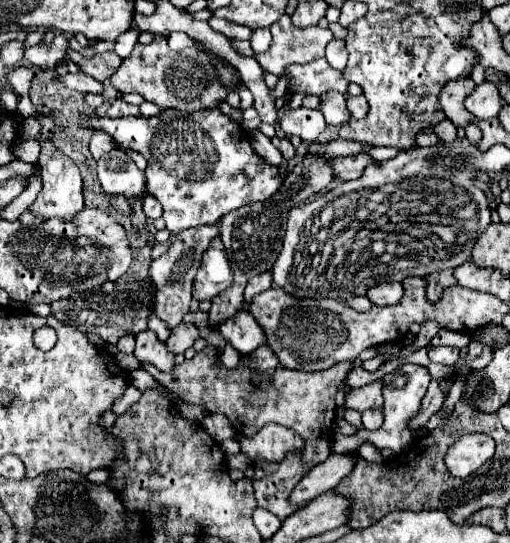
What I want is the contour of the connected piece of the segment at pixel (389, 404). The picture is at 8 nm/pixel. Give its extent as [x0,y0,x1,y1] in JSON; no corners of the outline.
[331,364,431,454]

